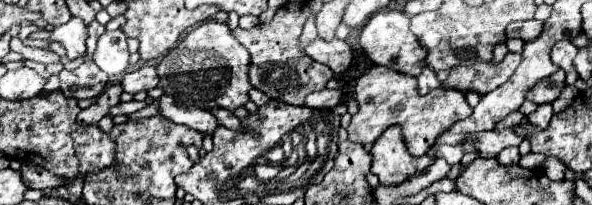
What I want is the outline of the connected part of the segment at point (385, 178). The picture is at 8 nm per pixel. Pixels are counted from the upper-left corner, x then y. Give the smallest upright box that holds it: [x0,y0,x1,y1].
[371,127,435,185]

